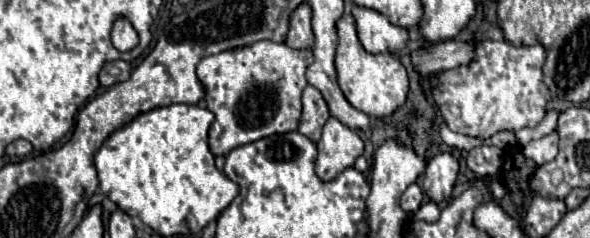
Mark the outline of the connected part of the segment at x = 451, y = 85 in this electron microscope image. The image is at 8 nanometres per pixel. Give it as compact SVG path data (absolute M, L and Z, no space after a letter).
M483 40L475 46L475 60L471 64L463 64L453 70L443 70L431 76L431 98L439 112L445 118L445 124L453 132L489 138L501 130L517 132L521 128L535 128L545 116L545 104L549 100L549 90L543 84L543 68L545 50L541 44L537 46L513 46L509 42L493 42Z

